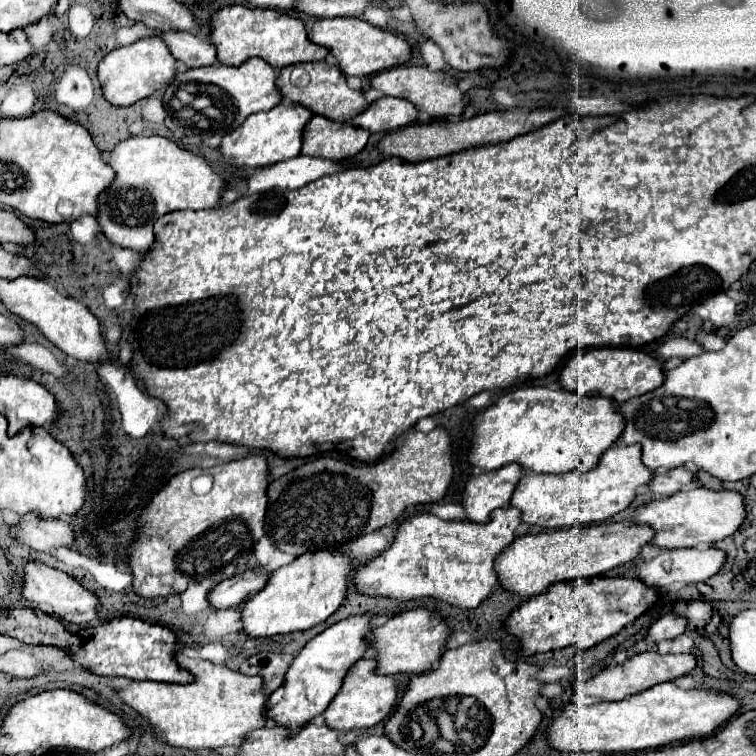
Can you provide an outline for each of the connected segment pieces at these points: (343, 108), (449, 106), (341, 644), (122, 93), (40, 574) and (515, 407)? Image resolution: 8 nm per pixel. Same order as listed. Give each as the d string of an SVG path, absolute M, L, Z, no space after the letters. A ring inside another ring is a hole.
M331 55L325 57L325 61L315 61L315 63L303 63L301 65L309 75L311 75L311 81L305 85L305 87L297 87L291 83L291 71L295 69L295 65L291 67L283 67L279 71L279 77L277 77L277 89L281 89L281 97L291 101L291 103L297 103L297 105L305 105L309 109L313 109L315 115L321 115L321 117L329 117L331 121L351 121L353 117L357 117L357 113L365 111L369 107L369 101L363 99L361 91L355 91L351 87L347 87L347 81L345 81L345 75L339 71L339 65L335 63L335 59Z
M401 65L401 67L393 67L393 69L377 73L371 79L371 87L379 89L383 95L385 93L393 93L389 97L401 97L401 99L411 101L413 105L417 105L419 111L425 111L433 119L443 119L447 115L457 115L459 117L463 113L463 107L465 107L463 93L459 91L457 85L445 85L443 79L445 79L443 71L429 71L427 67Z
M373 615L349 617L345 621L331 625L317 637L313 637L289 665L285 673L287 677L279 685L279 689L275 689L269 695L267 705L265 705L267 719L285 727L289 733L295 733L297 729L301 729L301 725L307 725L311 719L321 715L331 703L331 699L335 697L335 693L339 691L349 667L357 659L361 659L363 653L367 651L365 643L371 631L371 617Z
M145 37L133 45L119 47L107 53L97 65L97 77L103 89L103 97L115 107L129 107L153 95L157 85L171 81L173 75L175 75L175 59L159 37Z
M29 561L25 565L25 571L23 571L23 581L25 583L23 583L23 589L21 589L21 597L25 601L33 601L37 607L41 607L43 611L57 617L63 623L83 627L97 617L97 609L95 609L97 597L91 591L83 589L71 575L67 575L63 571L47 567L39 561Z
M519 387L475 415L467 461L485 471L517 463L535 473L583 473L593 469L601 453L615 445L623 427L625 421L617 413L617 405L607 397L577 397L563 389Z

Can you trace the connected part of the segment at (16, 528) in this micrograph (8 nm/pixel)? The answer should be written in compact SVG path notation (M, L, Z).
M37 513L21 515L19 523L9 527L9 535L37 551L73 545L73 531L65 521L45 521L43 517L37 517Z

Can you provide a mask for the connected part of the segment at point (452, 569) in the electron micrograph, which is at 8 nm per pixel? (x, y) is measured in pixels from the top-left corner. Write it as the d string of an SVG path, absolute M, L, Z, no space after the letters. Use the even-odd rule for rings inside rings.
M501 507L501 509L493 511L493 517L489 523L445 521L445 519L439 519L431 513L411 515L397 525L395 539L393 539L389 549L385 549L375 559L371 559L365 565L359 565L355 569L351 583L353 583L357 593L369 595L369 597L389 597L395 601L433 597L433 599L445 601L445 603L459 607L459 609L473 609L497 587L497 575L493 571L495 557L505 547L511 545L519 525L521 525L521 513L513 507Z

